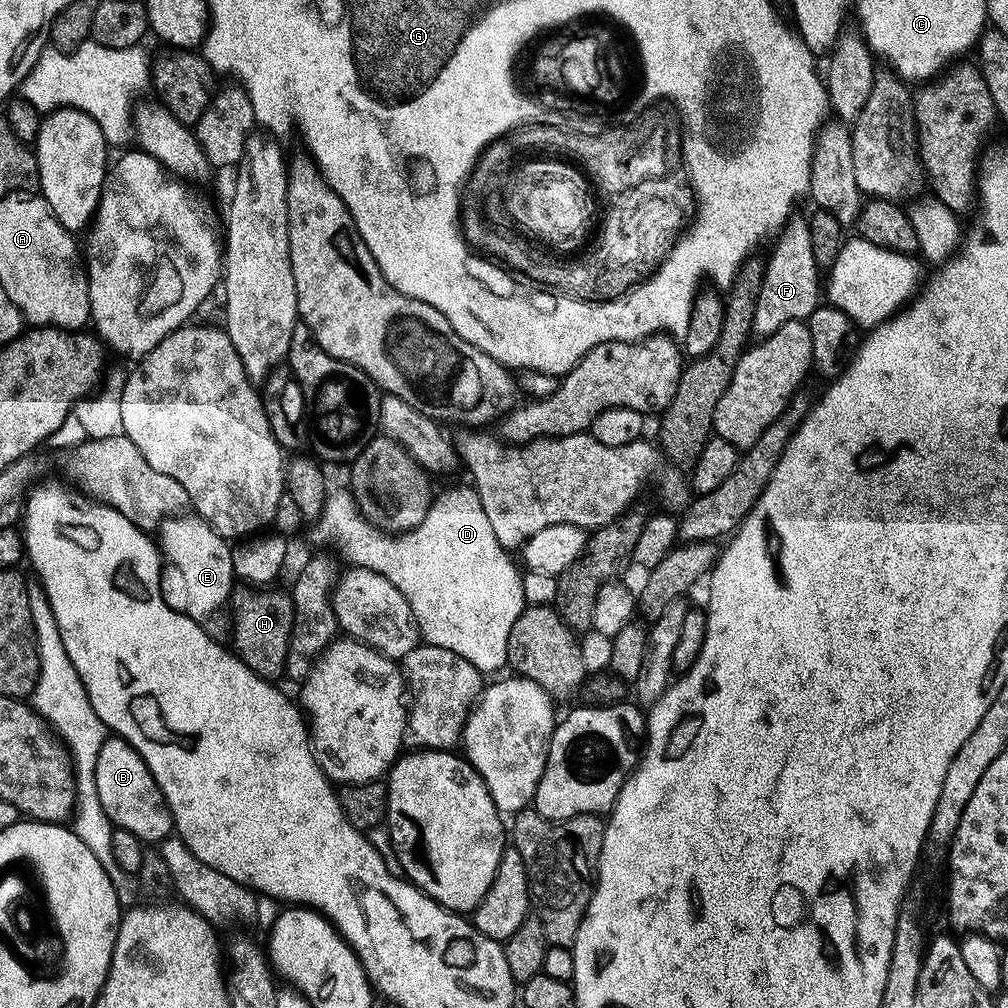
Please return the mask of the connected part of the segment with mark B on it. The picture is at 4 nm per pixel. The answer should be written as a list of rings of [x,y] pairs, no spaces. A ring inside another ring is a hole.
[[[112,734],[102,742],[96,763],[96,793],[102,810],[116,828],[130,830],[145,845],[156,846],[173,835],[172,811],[146,762],[122,737]]]

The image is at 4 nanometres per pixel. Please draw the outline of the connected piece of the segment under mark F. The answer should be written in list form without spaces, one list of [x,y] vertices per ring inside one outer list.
[[[799,214],[789,217],[777,239],[771,256],[767,257],[763,282],[756,295],[752,328],[760,338],[769,336],[788,321],[807,321],[822,300],[822,284],[818,282],[820,267],[814,261],[807,219]]]

